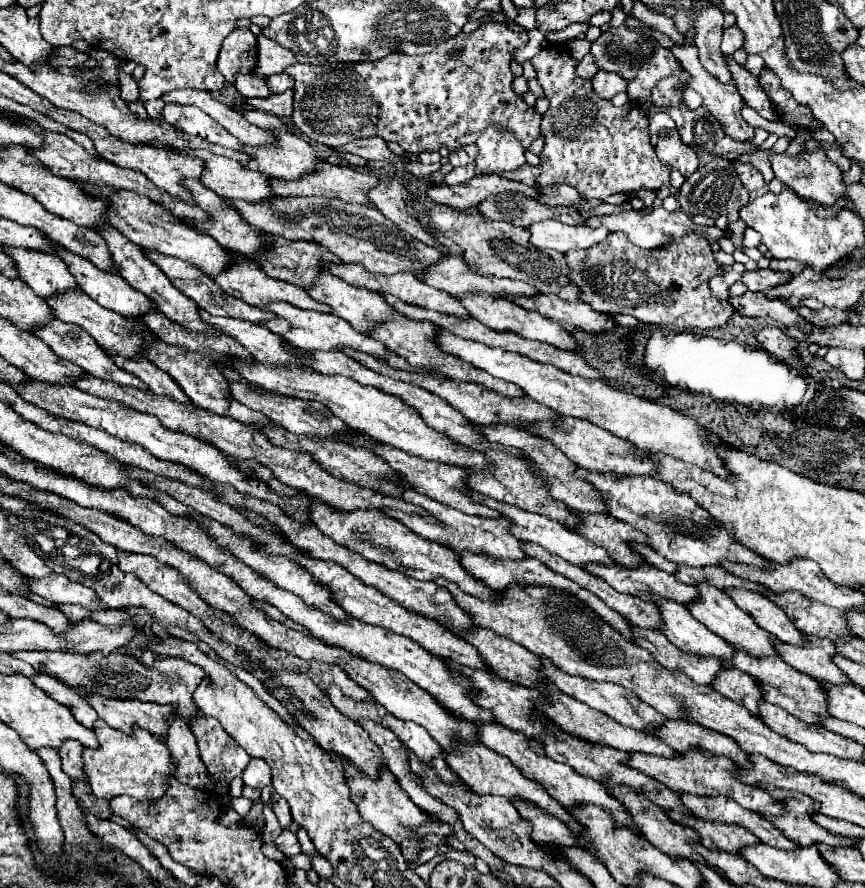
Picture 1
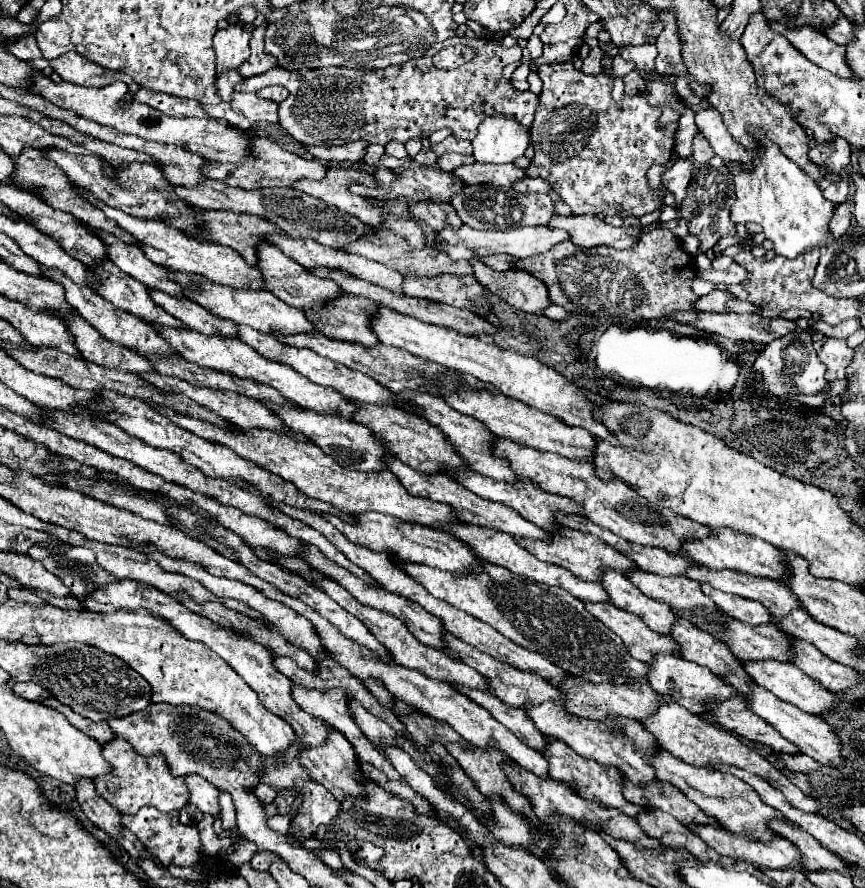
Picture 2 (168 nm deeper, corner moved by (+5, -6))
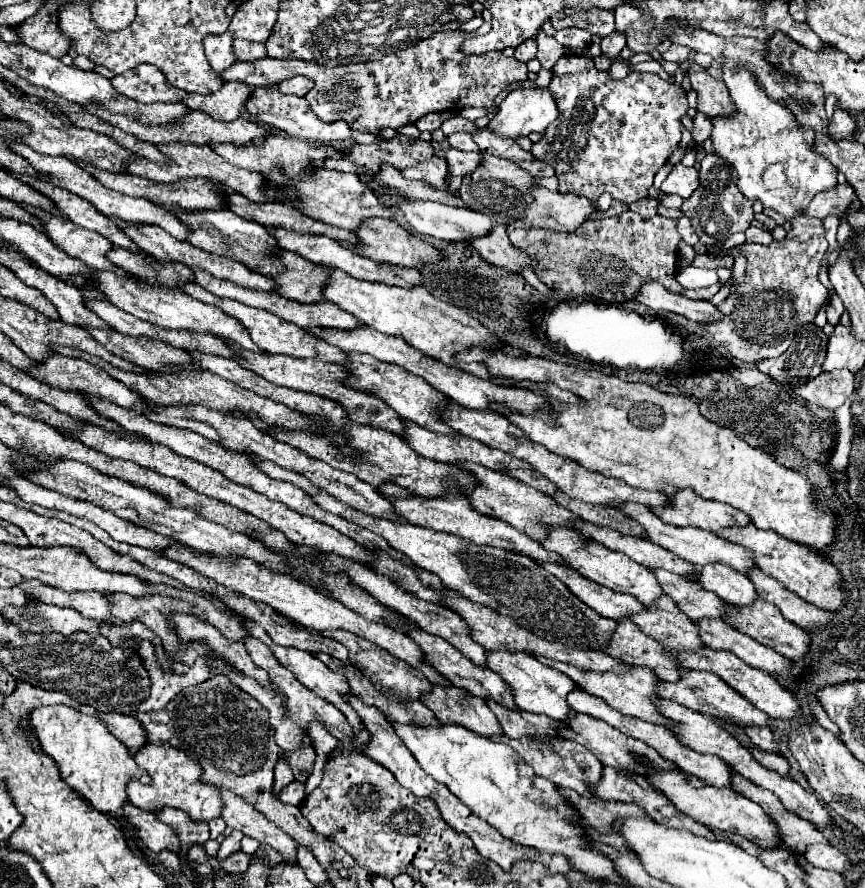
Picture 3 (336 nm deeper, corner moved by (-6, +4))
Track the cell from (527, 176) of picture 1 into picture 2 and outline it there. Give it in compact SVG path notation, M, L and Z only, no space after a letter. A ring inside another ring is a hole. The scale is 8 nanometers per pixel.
M479 162L459 166L453 174L459 176L461 182L465 184L495 184L499 188L513 186L515 182L527 176L525 170L517 168L515 164L479 164Z

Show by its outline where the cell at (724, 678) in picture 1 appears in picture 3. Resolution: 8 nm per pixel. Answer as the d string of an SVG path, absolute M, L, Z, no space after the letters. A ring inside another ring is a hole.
M630 620L618 622L614 634L604 646L604 654L610 654L612 658L618 658L626 664L646 666L666 682L676 682L680 678L678 664L664 654L664 646L654 638L642 634Z

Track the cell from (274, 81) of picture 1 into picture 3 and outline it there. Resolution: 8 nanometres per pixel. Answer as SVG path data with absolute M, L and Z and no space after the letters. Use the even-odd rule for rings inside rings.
M294 76L284 82L280 82L280 92L282 94L294 94L294 96L306 96L308 90L312 88L312 80L306 76Z

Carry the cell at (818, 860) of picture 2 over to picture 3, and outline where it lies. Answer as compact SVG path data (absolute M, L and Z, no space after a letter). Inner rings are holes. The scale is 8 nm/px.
M730 772L730 776L732 776L730 784L732 784L734 792L760 804L762 810L766 810L766 814L770 818L774 818L774 822L778 822L778 828L782 830L782 842L788 848L804 854L810 844L826 844L828 842L808 820L786 810L780 804L780 800L774 798L774 794L770 794L770 790L762 790L760 786L754 786L752 782L748 782L746 778L742 778L736 772Z

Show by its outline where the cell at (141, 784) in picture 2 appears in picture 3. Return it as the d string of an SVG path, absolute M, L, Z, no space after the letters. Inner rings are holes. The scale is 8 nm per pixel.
M146 744L142 750L138 750L134 754L134 760L152 778L152 784L148 784L148 786L140 784L138 780L132 780L128 784L128 798L140 810L158 812L164 806L170 806L170 808L184 810L188 814L188 818L192 818L194 822L210 822L210 820L222 816L224 802L222 802L220 792L214 786L208 786L200 780L202 766L198 766L198 762L188 758L182 750L172 748L170 744L160 744L160 746Z

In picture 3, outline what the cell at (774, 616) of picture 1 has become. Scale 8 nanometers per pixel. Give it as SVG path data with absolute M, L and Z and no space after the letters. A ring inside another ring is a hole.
M722 562L704 566L700 570L698 582L702 588L718 594L718 598L736 606L748 606L758 598L748 576L730 570L730 566L722 566Z

